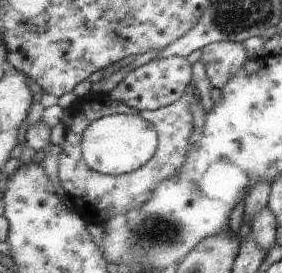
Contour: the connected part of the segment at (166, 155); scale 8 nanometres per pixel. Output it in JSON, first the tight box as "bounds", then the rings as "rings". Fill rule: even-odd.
{"bounds":[58,81,199,226],"rings":[[[192,81],[189,86],[189,90],[184,93],[184,96],[178,101],[174,102],[172,105],[154,110],[139,110],[130,105],[126,105],[126,103],[122,103],[122,101],[116,101],[110,92],[107,94],[93,94],[88,93],[83,99],[78,99],[75,101],[70,107],[69,110],[74,115],[74,119],[72,119],[71,124],[65,126],[65,139],[64,144],[60,146],[60,156],[58,157],[58,180],[66,191],[69,197],[71,197],[76,203],[75,208],[79,208],[83,214],[85,214],[88,219],[89,224],[97,224],[98,226],[103,226],[108,221],[105,217],[112,217],[112,215],[108,215],[110,211],[114,213],[114,215],[118,215],[122,209],[134,209],[134,207],[142,207],[140,203],[146,203],[148,199],[150,199],[150,195],[152,195],[152,191],[156,191],[158,186],[164,180],[175,180],[182,171],[182,168],[187,163],[187,157],[190,151],[190,135],[192,135],[192,131],[194,131],[194,117],[192,117],[192,111],[190,111],[190,102],[194,101],[195,98],[199,98],[199,93],[194,87],[195,83]],[[114,111],[115,114],[134,114],[140,115],[142,119],[146,119],[146,121],[151,121],[152,125],[158,131],[159,137],[159,146],[155,156],[150,159],[146,165],[140,167],[136,171],[128,173],[128,175],[112,175],[112,174],[104,174],[96,173],[96,170],[89,166],[87,161],[83,156],[83,135],[84,132],[94,123],[98,121],[103,116],[110,116],[110,113]]]}

